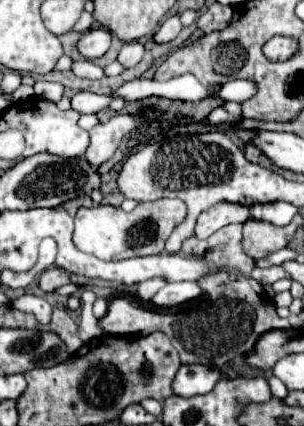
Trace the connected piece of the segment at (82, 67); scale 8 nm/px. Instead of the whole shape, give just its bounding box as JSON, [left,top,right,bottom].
[71,59,103,79]

